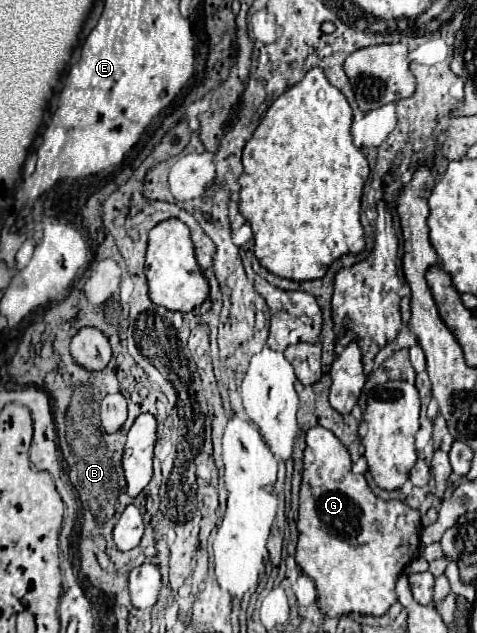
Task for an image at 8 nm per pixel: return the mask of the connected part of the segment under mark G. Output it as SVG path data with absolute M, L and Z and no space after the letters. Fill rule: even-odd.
M323 426L307 432L307 448L303 454L303 482L299 496L299 542L297 566L317 586L317 606L327 616L343 614L369 614L383 616L395 602L395 582L403 570L419 556L421 546L421 512L409 508L401 500L381 500L369 488L365 476L353 474L351 458L337 436Z

